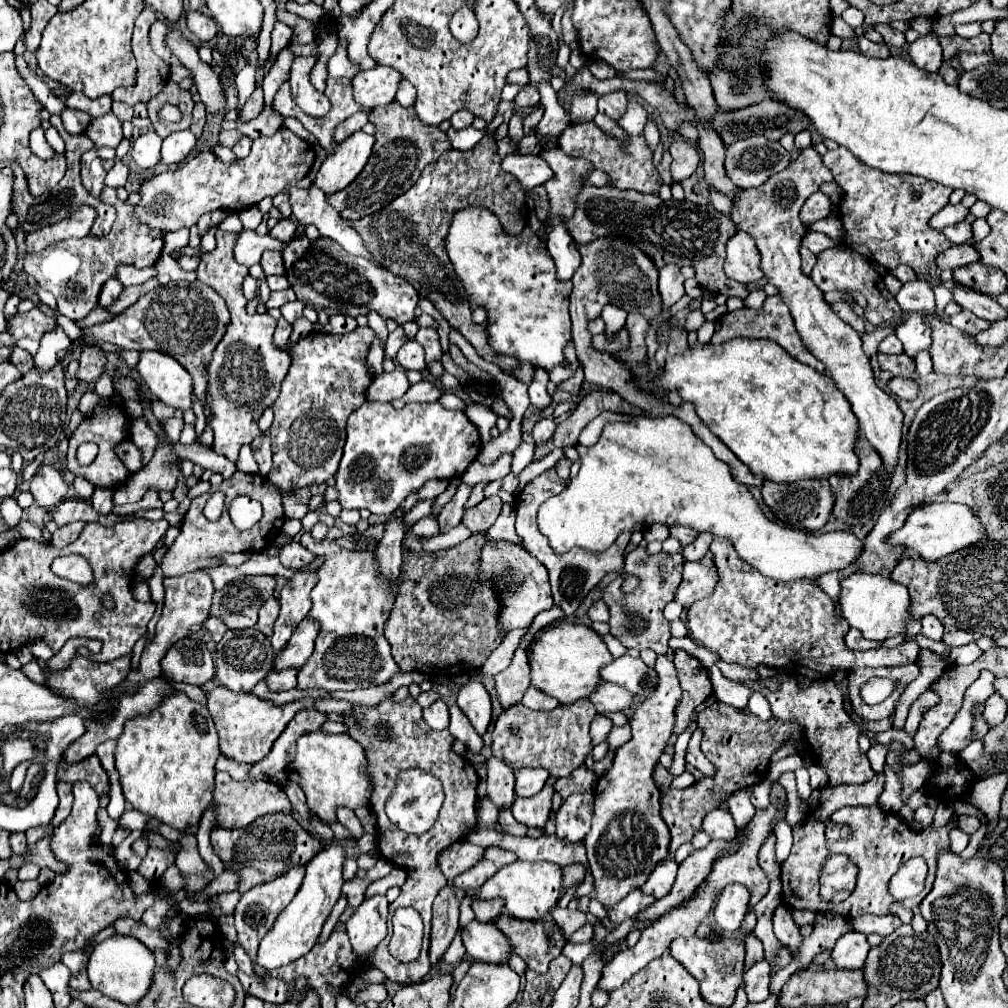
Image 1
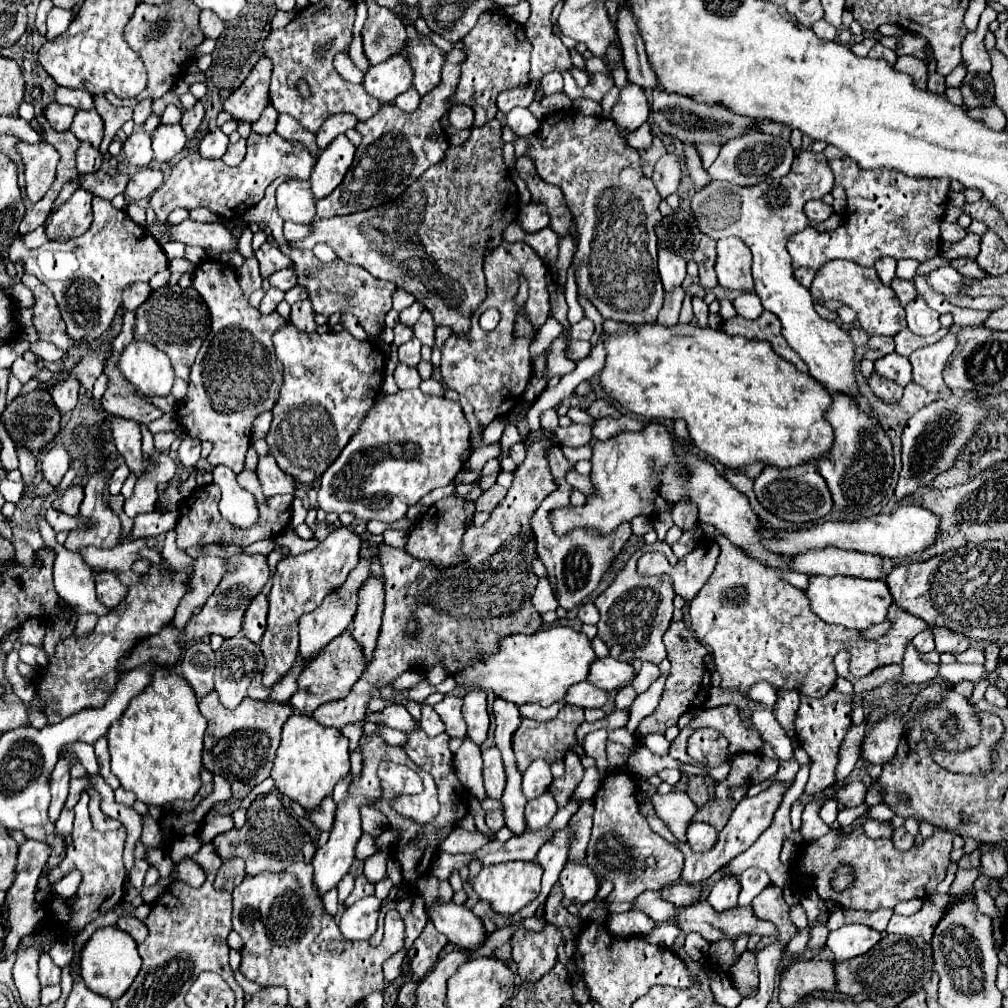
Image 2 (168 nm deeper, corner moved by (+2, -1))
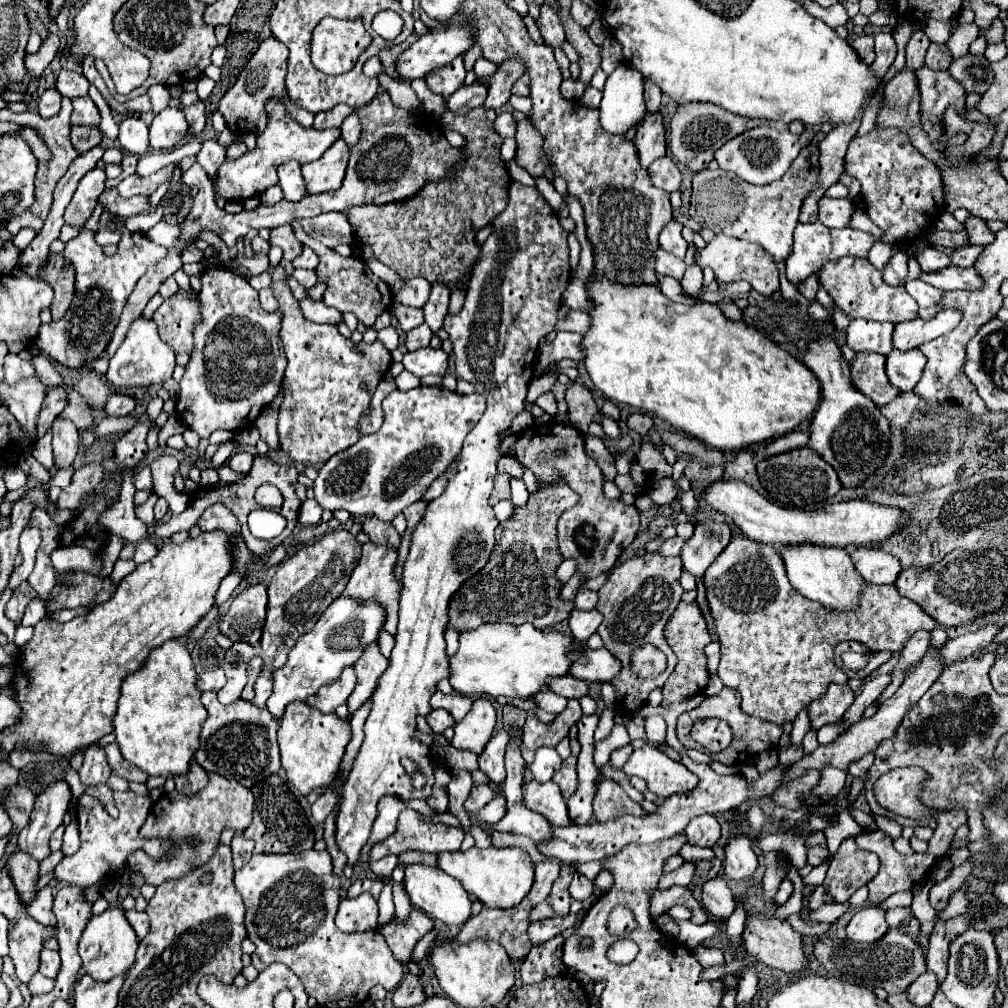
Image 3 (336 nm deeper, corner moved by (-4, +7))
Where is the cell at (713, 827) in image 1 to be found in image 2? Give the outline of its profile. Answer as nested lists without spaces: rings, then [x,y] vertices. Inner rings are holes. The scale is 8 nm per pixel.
[[[695,822],[687,828],[687,840],[693,852],[705,852],[717,840],[717,830],[707,822]]]

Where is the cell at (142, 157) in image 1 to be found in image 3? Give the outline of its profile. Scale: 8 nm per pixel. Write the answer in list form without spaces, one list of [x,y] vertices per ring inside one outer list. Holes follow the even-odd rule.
[[[127,116],[125,120],[119,122],[117,140],[125,152],[143,156],[143,154],[147,154],[147,148],[149,148],[149,128],[141,118]]]

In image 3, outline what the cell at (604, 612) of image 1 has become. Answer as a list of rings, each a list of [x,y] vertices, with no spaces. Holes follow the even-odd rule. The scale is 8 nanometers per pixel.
[[[581,588],[575,596],[575,608],[579,610],[593,610],[597,606],[597,592]]]

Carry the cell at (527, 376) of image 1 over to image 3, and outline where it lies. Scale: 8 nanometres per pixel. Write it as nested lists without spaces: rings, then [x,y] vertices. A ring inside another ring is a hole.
[[[511,182],[509,186],[509,202],[507,208],[491,222],[491,234],[481,248],[481,256],[471,270],[471,280],[465,296],[465,304],[459,314],[447,314],[443,328],[447,330],[453,352],[455,352],[455,366],[457,376],[471,382],[479,394],[487,396],[487,410],[477,422],[477,426],[469,432],[463,442],[463,450],[455,460],[455,472],[449,478],[445,492],[429,502],[427,512],[419,526],[413,532],[411,550],[403,564],[403,590],[399,600],[399,632],[395,636],[395,648],[389,660],[389,668],[379,680],[377,692],[371,700],[371,714],[365,722],[365,740],[361,750],[353,762],[353,768],[343,786],[343,800],[337,816],[337,844],[347,854],[349,864],[355,864],[359,858],[361,848],[367,844],[373,822],[377,818],[377,804],[383,796],[397,796],[401,800],[413,798],[427,798],[433,790],[433,764],[429,758],[429,746],[415,740],[417,716],[427,716],[431,712],[429,698],[435,692],[439,680],[447,678],[449,662],[445,652],[445,628],[449,622],[449,602],[453,594],[483,566],[489,562],[491,552],[495,548],[495,528],[499,520],[495,518],[493,508],[489,508],[487,500],[494,488],[494,477],[497,473],[497,462],[503,456],[501,452],[501,432],[509,430],[512,419],[524,410],[525,396],[529,382],[533,378],[535,366],[535,350],[539,338],[547,332],[553,332],[557,322],[557,310],[561,308],[561,296],[569,284],[571,268],[569,268],[569,248],[567,248],[567,230],[559,224],[557,214],[553,208],[543,200],[543,196],[533,186],[523,186],[521,182]],[[407,756],[421,764],[421,772],[429,772],[429,782],[425,790],[415,790],[405,776],[405,768],[401,766],[401,758]]]

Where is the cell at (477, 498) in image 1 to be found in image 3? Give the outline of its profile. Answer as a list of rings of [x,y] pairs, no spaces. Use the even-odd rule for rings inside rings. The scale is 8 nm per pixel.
[[[497,472],[497,476],[495,476],[495,488],[493,488],[493,494],[491,494],[491,498],[489,498],[489,504],[495,506],[497,502],[501,502],[501,500],[509,500],[509,498],[511,498],[509,474]]]

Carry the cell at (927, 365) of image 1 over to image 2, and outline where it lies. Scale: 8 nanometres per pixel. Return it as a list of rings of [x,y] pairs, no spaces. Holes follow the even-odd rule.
[[[941,328],[939,332],[931,334],[931,336],[915,336],[911,334],[909,330],[901,330],[897,336],[895,336],[895,344],[897,344],[897,354],[901,356],[911,356],[915,350],[919,348],[925,348],[929,344],[935,344],[937,340],[941,340],[949,330],[947,328]]]

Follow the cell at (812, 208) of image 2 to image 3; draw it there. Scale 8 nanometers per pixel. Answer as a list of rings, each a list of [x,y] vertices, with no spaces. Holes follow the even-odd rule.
[[[821,198],[819,204],[819,222],[827,228],[847,228],[851,216],[855,212],[855,204],[847,198]]]

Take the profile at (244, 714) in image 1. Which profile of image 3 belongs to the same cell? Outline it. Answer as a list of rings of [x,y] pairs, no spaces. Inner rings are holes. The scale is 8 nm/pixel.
[[[203,692],[201,702],[209,712],[209,716],[201,726],[199,750],[195,752],[195,760],[199,762],[201,768],[205,768],[205,772],[215,772],[225,778],[233,778],[247,788],[259,784],[265,776],[279,772],[281,768],[277,748],[279,722],[273,722],[269,712],[265,712],[263,708],[253,708],[253,704],[245,700],[237,700],[229,706],[223,706],[217,700],[215,692]]]

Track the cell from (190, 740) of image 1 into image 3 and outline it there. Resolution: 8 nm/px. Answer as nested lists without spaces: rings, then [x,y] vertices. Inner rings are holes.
[[[169,640],[153,648],[137,672],[125,676],[113,716],[113,732],[125,760],[149,776],[173,778],[185,774],[185,768],[189,768],[205,718],[207,712],[195,686],[195,668],[189,650],[183,642]]]

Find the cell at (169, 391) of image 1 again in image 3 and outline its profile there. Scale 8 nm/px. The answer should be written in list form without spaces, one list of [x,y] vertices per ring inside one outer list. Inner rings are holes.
[[[135,318],[127,330],[127,336],[123,344],[117,348],[109,362],[107,380],[113,386],[151,386],[151,384],[163,384],[173,376],[175,368],[175,354],[173,348],[169,348],[157,334],[157,324],[149,318]]]

